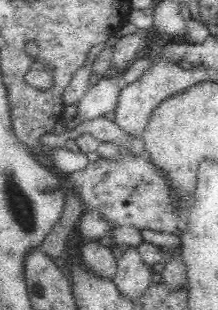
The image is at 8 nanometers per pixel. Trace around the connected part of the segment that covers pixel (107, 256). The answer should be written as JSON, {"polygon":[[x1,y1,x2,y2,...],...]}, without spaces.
{"polygon":[[88,240,80,249,80,256,88,268,96,274,112,278,117,272,117,259,112,254,111,245,105,240]]}

